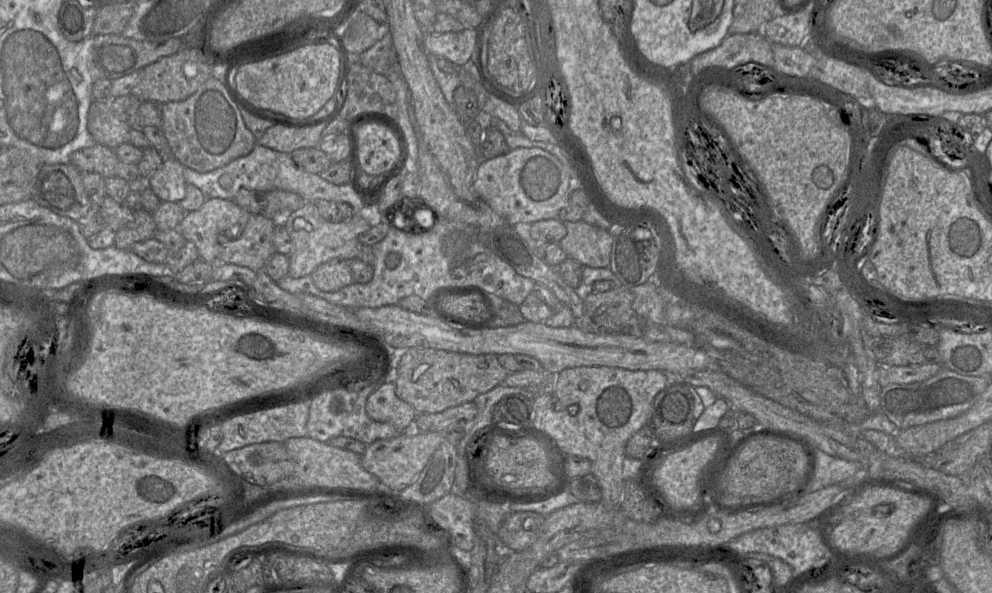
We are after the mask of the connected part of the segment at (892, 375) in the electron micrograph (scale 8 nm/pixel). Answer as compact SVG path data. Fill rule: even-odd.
M878 363L878 381L881 387L889 384L904 384L921 382L936 375L942 365L936 363L922 363L909 365L888 365Z

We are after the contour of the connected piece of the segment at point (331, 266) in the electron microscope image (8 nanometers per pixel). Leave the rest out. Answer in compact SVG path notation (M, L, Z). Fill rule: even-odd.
M334 258L320 264L310 276L323 292L337 292L354 282L350 261L343 258Z

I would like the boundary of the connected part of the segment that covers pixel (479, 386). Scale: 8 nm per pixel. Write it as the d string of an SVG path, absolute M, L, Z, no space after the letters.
M431 348L395 349L399 354L400 364L395 382L396 395L399 399L410 404L418 414L433 414L462 403L472 402L476 396L500 385L507 377L507 371L498 363L497 356L469 355L435 350Z

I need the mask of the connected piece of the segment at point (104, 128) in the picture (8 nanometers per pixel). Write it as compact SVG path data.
M93 101L88 111L87 129L95 144L116 149L129 143L132 128L115 115L109 102Z

